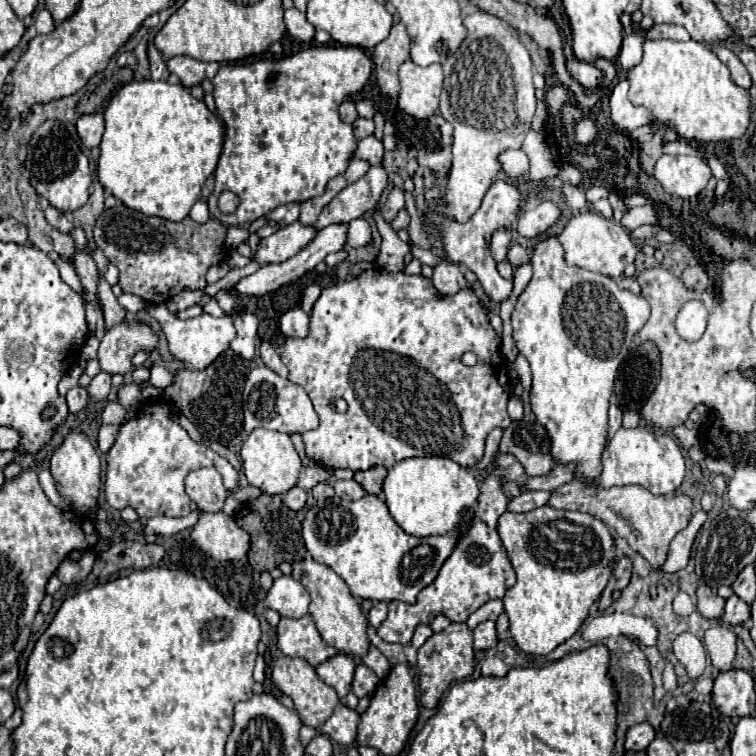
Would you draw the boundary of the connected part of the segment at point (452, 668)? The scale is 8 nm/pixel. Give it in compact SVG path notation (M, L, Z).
M450 623L448 629L434 633L418 649L418 673L420 673L420 703L426 709L434 709L442 699L450 683L468 679L474 669L474 649L472 649L472 631L466 623Z

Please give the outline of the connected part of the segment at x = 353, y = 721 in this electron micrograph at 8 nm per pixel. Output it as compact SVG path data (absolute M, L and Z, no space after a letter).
M334 711L318 731L338 741L340 745L352 745L356 739L358 721L360 715L356 711Z

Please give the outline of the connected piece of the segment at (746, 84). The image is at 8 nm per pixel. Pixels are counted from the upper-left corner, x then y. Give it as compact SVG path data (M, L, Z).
M732 55L732 57L728 59L728 63L726 63L726 65L728 65L730 73L732 73L732 81L734 81L738 87L742 87L742 89L750 89L752 79L750 79L748 71L744 69L742 61L740 61L736 55Z

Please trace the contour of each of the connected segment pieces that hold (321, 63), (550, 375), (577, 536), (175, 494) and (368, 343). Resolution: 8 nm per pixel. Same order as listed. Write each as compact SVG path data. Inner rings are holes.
M310 47L294 55L288 61L260 59L250 65L222 65L212 79L212 95L218 115L226 125L226 141L214 171L214 191L208 199L208 207L214 219L224 225L250 225L268 211L286 203L304 203L320 197L326 191L330 179L342 175L354 157L358 139L352 125L344 123L338 115L338 107L344 99L354 97L366 85L372 71L372 61L356 47ZM222 191L238 195L240 205L234 213L222 213L218 209L218 197Z
M556 237L534 247L534 275L518 297L512 313L514 341L532 369L530 407L550 437L550 455L556 463L576 463L574 479L598 485L602 453L608 443L608 401L630 339L650 317L642 295L620 289L612 277L564 263Z
M548 505L528 513L504 513L498 521L498 535L508 551L512 567L516 571L516 585L508 589L504 597L504 611L510 617L510 633L518 649L528 655L548 655L558 645L568 641L588 617L590 607L600 599L612 569L610 563L616 557L616 543L608 525L588 513L558 511Z
M156 399L144 405L144 411L136 421L126 421L118 433L116 443L106 455L106 481L104 495L106 503L112 509L122 511L124 507L132 507L140 517L186 517L190 509L190 499L184 493L184 477L192 469L200 467L216 467L224 481L226 489L234 489L238 483L238 473L234 467L222 459L212 449L192 441L188 433L170 419L172 407L164 399Z
M372 267L366 269L364 273L360 273L354 281L342 281L336 283L332 287L322 289L322 295L318 297L318 301L314 303L314 309L310 313L310 333L304 339L296 339L296 337L288 337L282 349L282 361L288 367L288 379L300 387L304 387L304 391L308 393L314 411L320 417L320 425L316 431L308 431L302 435L304 445L306 445L306 455L310 459L314 459L318 465L322 467L330 467L330 469L352 469L352 471L366 471L370 467L382 465L386 469L390 469L394 463L408 459L408 457L430 457L430 455L440 455L440 457L450 457L456 463L460 463L462 467L474 467L482 455L484 455L484 441L486 435L494 429L494 427L502 427L506 429L510 425L510 417L506 411L506 403L510 397L510 381L506 375L508 365L504 361L504 371L502 371L502 357L500 357L500 347L498 347L500 339L496 335L496 331L492 329L488 315L484 313L484 309L480 307L478 297L474 295L474 291L470 287L462 289L460 293L452 295L452 297L444 297L444 299L436 299L436 289L432 285L430 279L424 279L422 275L406 275L406 273L390 273L382 267ZM466 351L474 351L478 355L478 363L474 367L466 367L460 359ZM334 397L344 397L348 403L348 411L346 413L336 413L330 409L330 399Z

